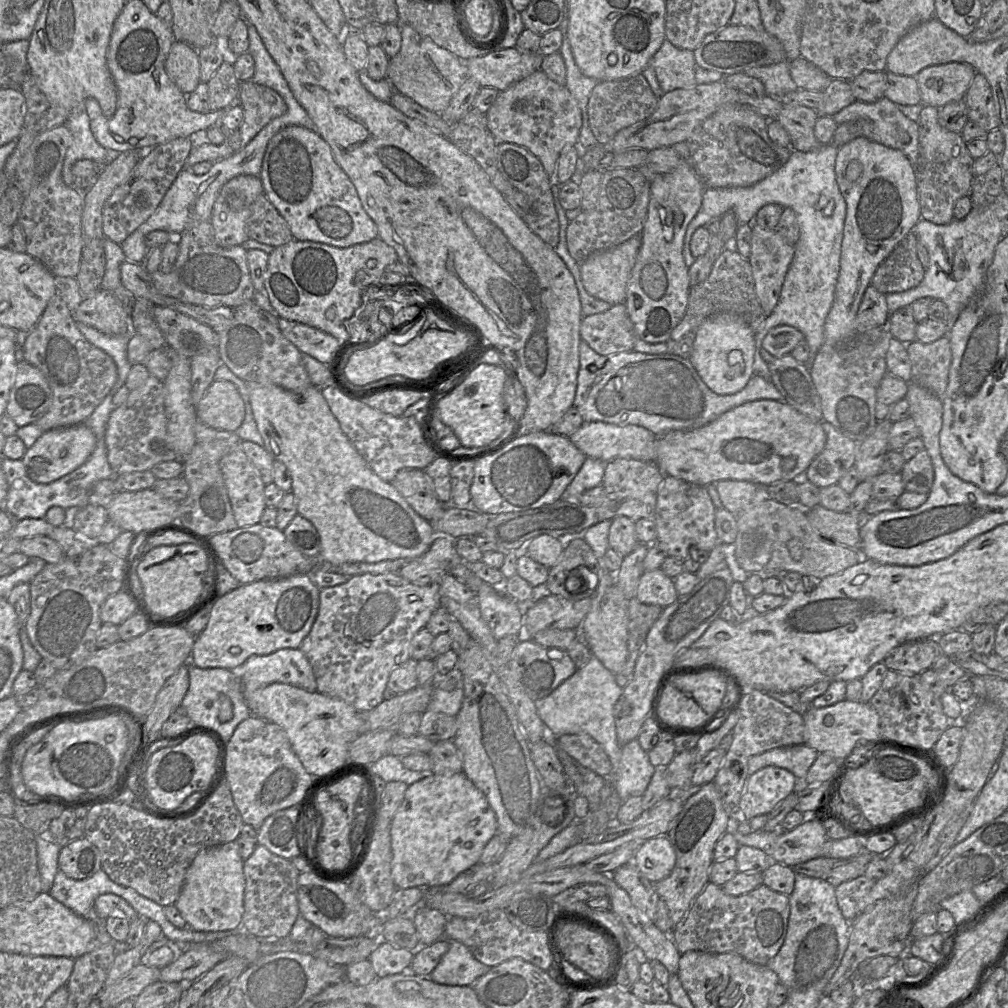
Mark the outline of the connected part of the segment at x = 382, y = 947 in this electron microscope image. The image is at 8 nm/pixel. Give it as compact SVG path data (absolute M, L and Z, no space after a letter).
M380 941L377 948L371 953L368 960L377 976L383 978L407 972L413 957L426 946L419 943L413 950L397 948L390 943Z

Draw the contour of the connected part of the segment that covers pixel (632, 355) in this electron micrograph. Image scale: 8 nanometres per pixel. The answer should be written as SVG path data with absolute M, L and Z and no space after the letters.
M582 339L579 344L579 371L573 406L578 409L585 423L600 421L619 426L638 425L656 436L662 436L674 430L702 427L735 407L765 399L784 401L783 395L775 385L761 376L753 375L747 385L735 394L719 395L702 381L690 359L671 353L648 354L635 351L603 356Z

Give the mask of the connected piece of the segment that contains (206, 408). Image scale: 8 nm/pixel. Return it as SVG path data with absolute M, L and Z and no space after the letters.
M213 381L196 407L198 421L228 432L243 423L245 406L236 386L229 381Z

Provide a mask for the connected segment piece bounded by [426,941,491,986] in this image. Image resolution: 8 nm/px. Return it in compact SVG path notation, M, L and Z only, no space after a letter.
M450 941L448 952L426 980L440 985L471 986L479 977L487 974L491 967L479 962L470 949L458 941Z

